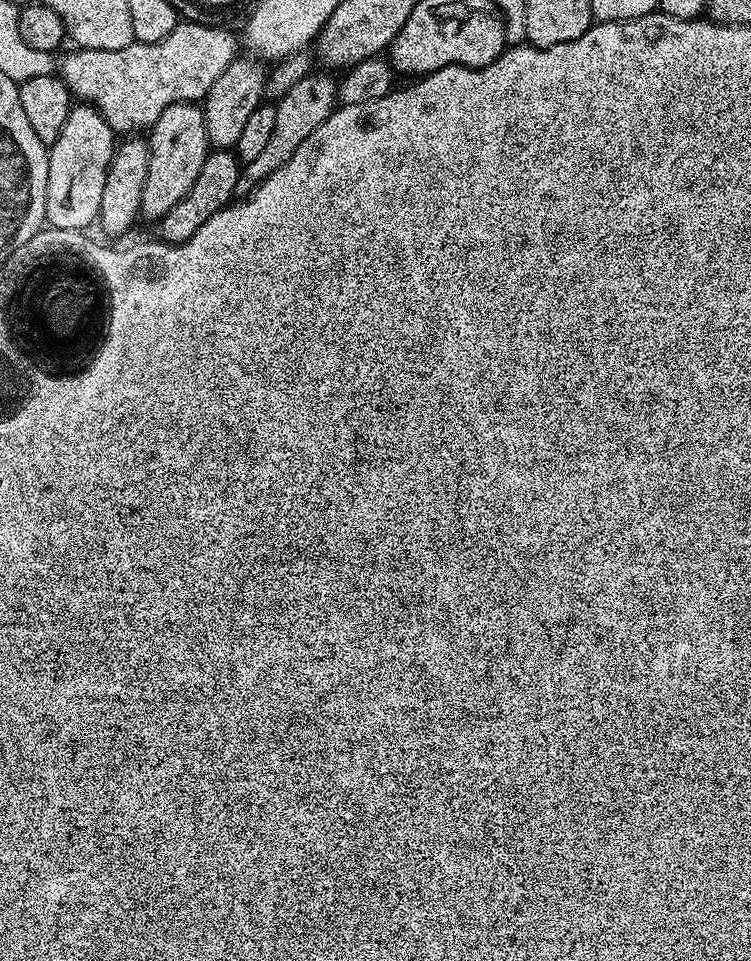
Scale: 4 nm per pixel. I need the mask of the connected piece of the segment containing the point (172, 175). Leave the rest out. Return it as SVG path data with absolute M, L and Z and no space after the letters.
M178 102L166 106L148 130L148 149L150 165L147 166L146 185L143 186L141 215L152 222L159 221L177 202L186 198L190 186L202 171L210 145L206 134L204 109L196 102Z

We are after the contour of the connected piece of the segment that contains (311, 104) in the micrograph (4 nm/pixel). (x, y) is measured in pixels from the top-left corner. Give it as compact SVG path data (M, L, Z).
M316 70L311 76L302 78L302 82L294 82L294 86L290 86L290 90L286 90L283 98L275 101L274 130L270 133L267 145L259 152L258 158L254 158L254 162L243 165L236 187L237 197L250 196L261 182L270 178L270 174L274 174L274 170L286 166L286 162L290 162L290 158L294 158L294 150L298 150L298 146L302 146L302 142L306 142L306 138L310 138L330 118L330 114L336 111L338 84L335 79L332 81L327 76L327 74L329 75L327 71L324 72Z

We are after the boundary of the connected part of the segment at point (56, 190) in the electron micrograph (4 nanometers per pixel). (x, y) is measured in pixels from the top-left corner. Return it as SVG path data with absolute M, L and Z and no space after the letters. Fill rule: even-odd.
M77 103L62 126L62 134L48 148L48 181L46 182L46 220L53 228L88 230L100 218L102 189L114 151L112 127L97 108Z

